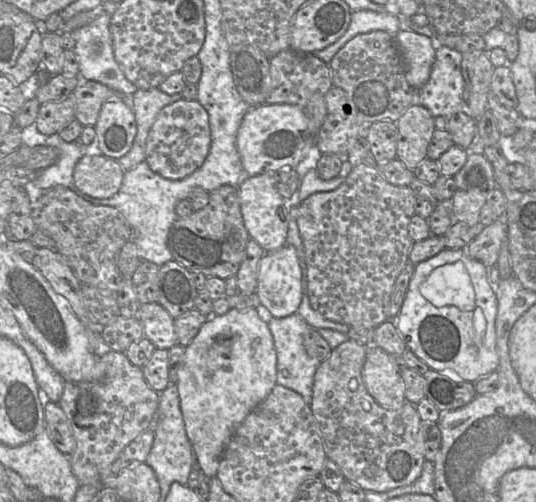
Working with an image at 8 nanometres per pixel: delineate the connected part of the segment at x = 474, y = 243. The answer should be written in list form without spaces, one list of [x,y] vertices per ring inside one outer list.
[[[505,216],[497,218],[467,245],[466,252],[486,267],[493,267],[497,264],[502,242],[507,236]]]

